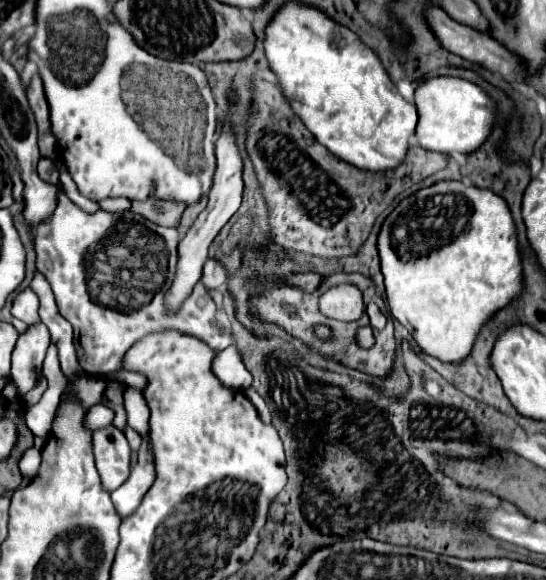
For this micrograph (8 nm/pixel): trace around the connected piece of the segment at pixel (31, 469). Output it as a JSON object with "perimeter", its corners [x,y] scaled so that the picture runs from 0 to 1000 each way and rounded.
{"perimeter":[[[59,769],[44,779],[40,793],[35,795],[35,810],[40,821],[62,824],[68,819],[75,800],[75,776]]]}

